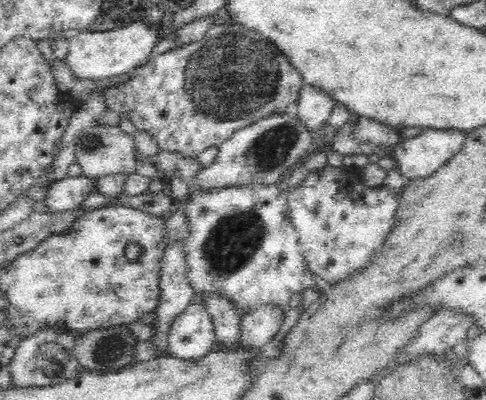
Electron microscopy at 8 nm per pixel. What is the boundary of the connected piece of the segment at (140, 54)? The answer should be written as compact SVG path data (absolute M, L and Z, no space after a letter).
M144 20L132 22L129 26L113 28L113 30L103 30L103 32L80 31L69 41L65 64L79 79L99 80L119 76L133 71L138 66L143 66L164 33L160 24L148 24Z

